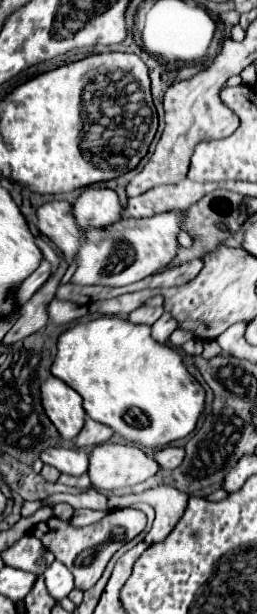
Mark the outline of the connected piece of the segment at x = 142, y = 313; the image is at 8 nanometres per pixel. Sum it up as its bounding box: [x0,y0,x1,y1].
[128,307,164,325]

